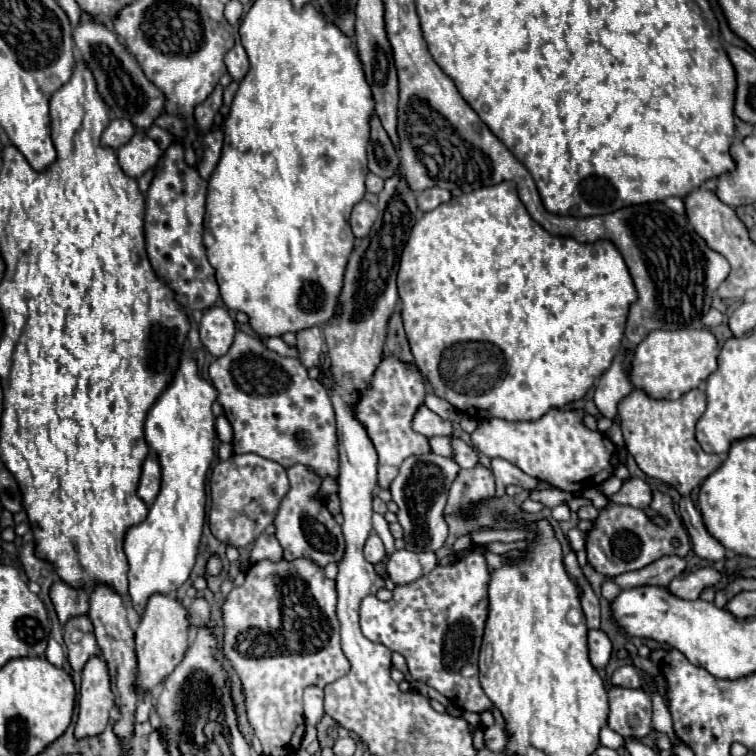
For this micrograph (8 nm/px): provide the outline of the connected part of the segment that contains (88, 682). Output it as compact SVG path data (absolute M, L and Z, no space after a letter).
M93 656L83 668L83 684L79 698L79 720L75 736L95 736L101 734L109 720L109 710L115 704L115 694L111 688L109 668L105 658Z

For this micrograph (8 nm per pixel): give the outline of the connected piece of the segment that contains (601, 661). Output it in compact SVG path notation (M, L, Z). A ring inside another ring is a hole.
M589 630L589 660L597 670L607 666L611 652L613 652L613 646L607 634L601 630Z

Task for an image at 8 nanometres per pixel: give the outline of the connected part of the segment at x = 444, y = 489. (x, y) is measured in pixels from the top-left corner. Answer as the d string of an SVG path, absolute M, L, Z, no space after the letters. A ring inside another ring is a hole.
M433 452L421 454L421 456L409 456L403 460L399 474L395 476L393 484L389 486L389 492L399 506L397 522L403 526L403 540L405 548L413 552L435 552L439 550L449 534L447 522L445 522L445 502L449 488L459 472L459 466L445 456L437 456Z

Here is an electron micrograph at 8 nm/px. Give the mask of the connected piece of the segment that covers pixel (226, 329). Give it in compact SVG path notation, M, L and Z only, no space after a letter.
M211 306L209 310L203 312L203 318L201 318L201 324L199 324L199 336L201 336L201 342L203 346L215 356L223 356L231 342L233 342L233 336L235 336L235 322L233 318L229 316L227 308L221 308L221 306Z

